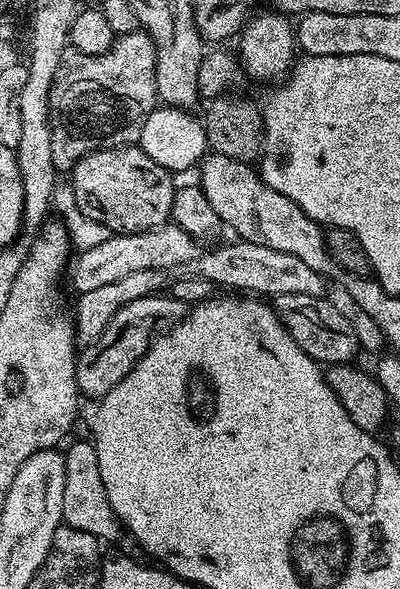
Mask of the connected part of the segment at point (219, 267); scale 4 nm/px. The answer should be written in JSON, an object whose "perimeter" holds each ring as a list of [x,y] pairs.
{"perimeter":[[[231,239],[228,245],[200,252],[191,262],[190,272],[203,281],[211,281],[215,287],[224,285],[227,291],[242,291],[247,295],[266,295],[274,299],[279,295],[302,294],[322,297],[325,293],[325,279],[322,274],[305,267],[297,255],[285,251],[273,251],[257,243],[242,239]]]}

